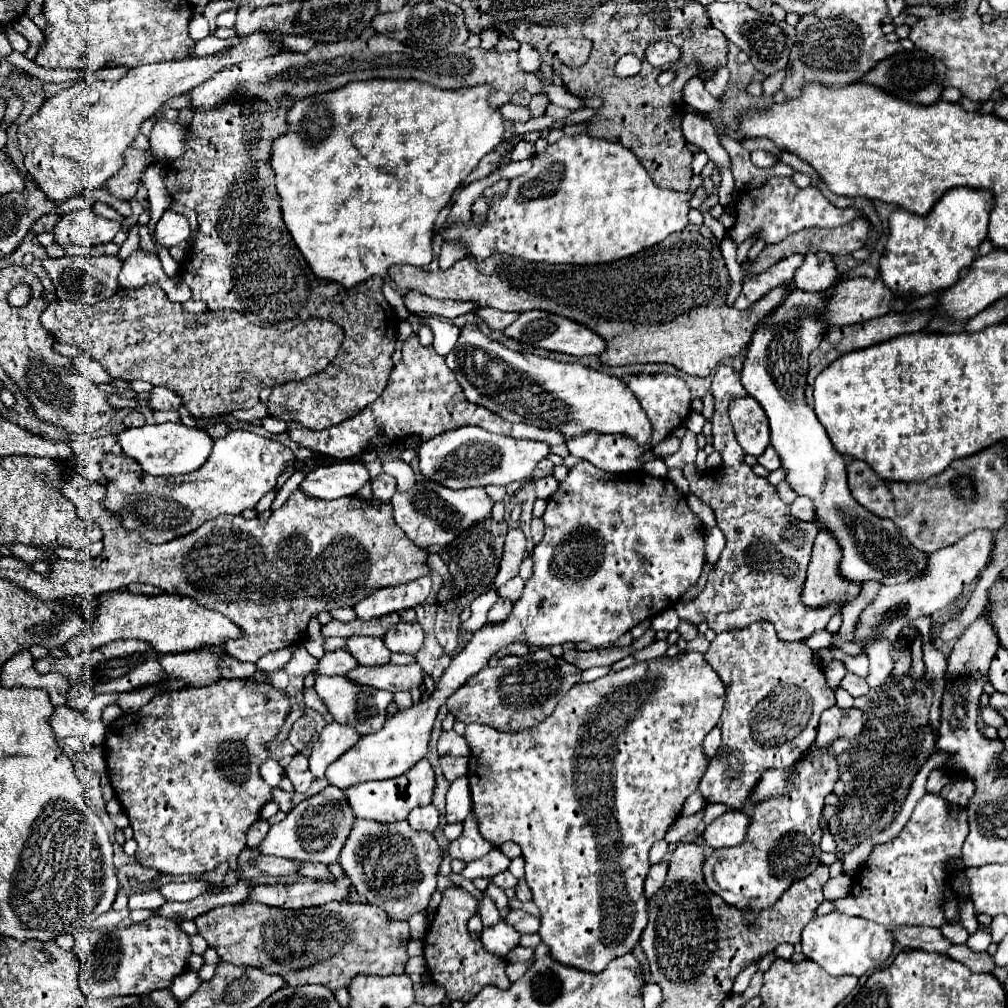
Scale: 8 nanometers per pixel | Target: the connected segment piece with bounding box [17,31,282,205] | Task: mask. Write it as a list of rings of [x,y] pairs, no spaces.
[[[256,31],[252,35],[242,37],[242,43],[228,51],[208,55],[208,57],[188,57],[180,61],[160,61],[160,63],[142,65],[142,67],[130,69],[126,77],[116,83],[112,81],[90,81],[88,83],[88,79],[76,81],[72,87],[62,89],[60,93],[46,99],[38,112],[26,123],[18,126],[17,136],[19,148],[24,153],[24,167],[36,179],[36,183],[46,193],[46,197],[54,201],[56,205],[64,203],[70,197],[76,197],[78,193],[86,189],[102,189],[106,179],[110,179],[124,165],[124,151],[132,145],[132,141],[140,133],[140,125],[152,115],[156,115],[168,99],[192,91],[194,87],[212,79],[212,75],[216,75],[218,71],[230,65],[236,65],[246,59],[262,59],[268,55],[276,55],[280,49],[282,49],[280,43],[268,41],[266,33]]]

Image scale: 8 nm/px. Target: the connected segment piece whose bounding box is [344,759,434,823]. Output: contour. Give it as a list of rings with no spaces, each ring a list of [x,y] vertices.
[[[422,759],[416,763],[416,767],[412,767],[412,771],[406,771],[404,775],[400,775],[400,779],[358,783],[356,787],[344,789],[344,795],[356,817],[374,819],[380,823],[392,823],[392,821],[406,819],[414,807],[428,805],[432,801],[432,791],[434,791],[434,771],[428,759]]]

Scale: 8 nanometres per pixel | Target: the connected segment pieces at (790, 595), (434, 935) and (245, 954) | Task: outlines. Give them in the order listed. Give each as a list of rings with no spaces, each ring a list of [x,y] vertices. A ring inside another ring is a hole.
[[[720,365],[714,379],[712,379],[712,395],[714,395],[714,419],[712,419],[712,445],[714,449],[722,455],[722,467],[716,471],[706,473],[704,477],[698,477],[696,465],[686,465],[684,467],[684,477],[690,483],[690,493],[702,499],[708,507],[712,507],[718,527],[726,535],[726,547],[720,555],[720,559],[714,563],[714,569],[708,575],[704,591],[690,601],[678,601],[674,609],[678,611],[678,617],[684,621],[690,621],[694,625],[708,623],[710,629],[716,633],[732,631],[736,627],[748,627],[750,623],[756,621],[768,621],[776,627],[776,633],[782,641],[800,641],[810,637],[814,631],[824,629],[826,623],[832,619],[834,613],[838,613],[842,607],[840,605],[828,605],[820,609],[804,607],[800,603],[800,591],[804,587],[804,577],[806,577],[806,565],[810,561],[810,551],[812,543],[816,539],[818,527],[816,523],[806,523],[792,519],[788,515],[788,505],[778,497],[776,487],[770,485],[764,477],[754,475],[754,471],[742,461],[744,451],[738,447],[738,441],[734,437],[734,429],[728,417],[728,405],[732,397],[746,397],[746,391],[740,383],[738,373],[728,367]]]
[[[450,887],[444,891],[444,899],[430,923],[430,929],[424,939],[424,957],[436,985],[446,987],[446,995],[450,1001],[474,999],[482,987],[496,985],[500,989],[510,987],[510,979],[506,975],[506,959],[492,955],[484,949],[482,941],[472,939],[468,931],[468,919],[476,915],[478,901],[462,887]]]
[[[238,903],[238,905],[224,905],[216,907],[200,917],[196,917],[196,927],[200,935],[214,947],[222,961],[234,963],[240,967],[258,967],[268,971],[270,975],[280,975],[288,985],[324,985],[332,993],[350,987],[354,975],[402,975],[404,965],[408,961],[406,945],[410,941],[408,923],[406,921],[390,921],[380,907],[370,903],[328,903],[322,907],[308,907],[308,909],[278,909],[268,907],[262,903]]]

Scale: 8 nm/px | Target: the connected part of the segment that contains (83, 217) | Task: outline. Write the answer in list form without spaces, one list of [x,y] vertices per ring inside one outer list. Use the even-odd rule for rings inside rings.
[[[78,209],[60,217],[54,225],[54,241],[60,245],[102,245],[110,243],[122,225],[96,215],[94,209]]]

